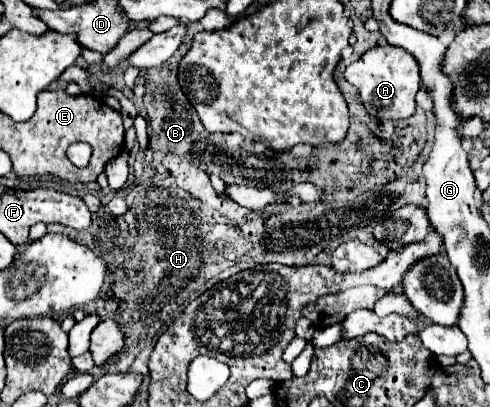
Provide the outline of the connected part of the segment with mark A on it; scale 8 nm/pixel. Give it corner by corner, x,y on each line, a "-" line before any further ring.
389,44
375,46
367,50
357,62
347,66
345,80
359,90
365,108
375,118
401,120
401,118
409,118
415,112
415,94
421,88
419,64
415,62
415,58
411,58
411,54
407,54
407,50
399,50

